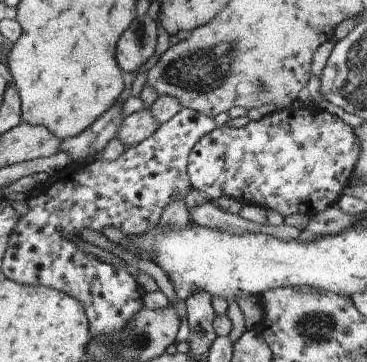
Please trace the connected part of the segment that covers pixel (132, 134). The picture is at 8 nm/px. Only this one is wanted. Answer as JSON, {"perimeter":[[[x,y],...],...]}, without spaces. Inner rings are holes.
{"perimeter":[[[146,107],[124,116],[116,131],[116,139],[124,143],[125,147],[134,146],[152,135],[158,127],[160,123],[154,121],[154,117],[150,115],[150,107]]]}

